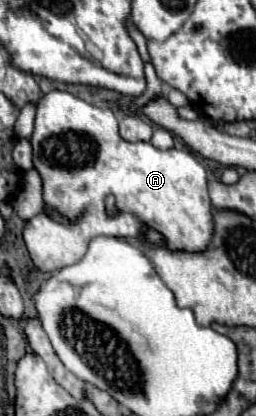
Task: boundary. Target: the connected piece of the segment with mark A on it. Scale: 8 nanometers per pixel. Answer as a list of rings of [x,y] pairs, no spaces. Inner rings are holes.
[[[52,90],[48,94],[44,94],[36,106],[36,122],[34,122],[34,134],[32,134],[32,162],[34,162],[34,170],[38,170],[40,178],[42,178],[42,196],[44,196],[44,208],[40,214],[32,216],[30,220],[24,220],[24,230],[22,230],[22,236],[24,236],[24,242],[26,242],[26,248],[28,248],[28,254],[34,262],[34,266],[40,270],[40,272],[54,272],[54,270],[60,270],[68,264],[74,264],[78,262],[86,248],[88,248],[88,242],[96,236],[116,236],[116,238],[126,238],[126,240],[132,240],[132,242],[142,242],[142,234],[146,230],[156,230],[162,234],[162,244],[166,246],[166,250],[170,252],[204,252],[208,250],[208,244],[214,236],[214,220],[212,220],[212,204],[210,204],[210,198],[208,198],[208,180],[206,180],[206,170],[204,166],[196,160],[196,156],[190,152],[190,150],[176,150],[176,148],[170,148],[170,150],[158,150],[154,148],[150,142],[126,142],[118,136],[118,120],[114,116],[114,112],[110,108],[98,108],[98,106],[92,106],[76,96],[72,96],[70,92],[60,92],[60,90]],[[106,196],[114,196],[116,198],[116,214],[108,214],[106,208],[104,208],[104,200]],[[46,210],[58,210],[58,214],[62,214],[68,224],[62,224],[58,220],[54,220]]]

